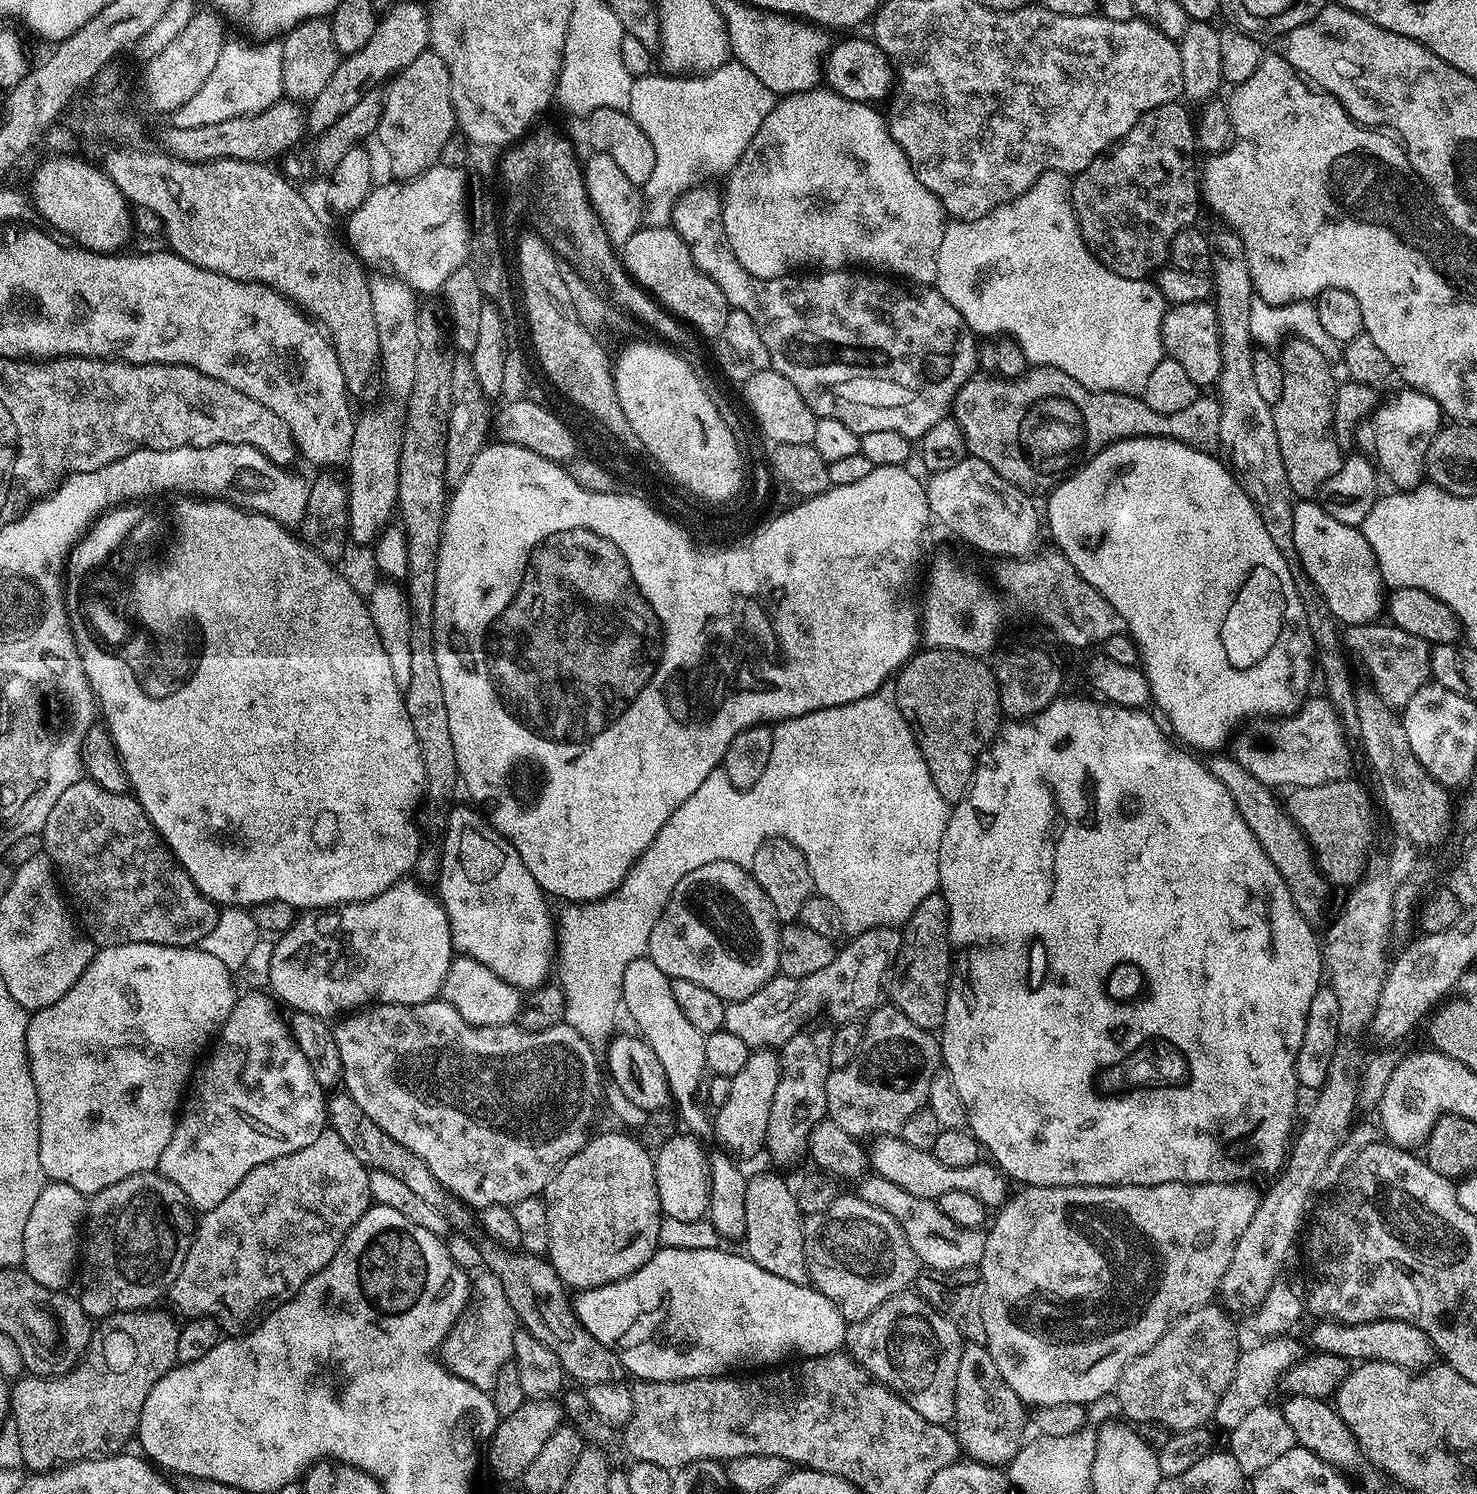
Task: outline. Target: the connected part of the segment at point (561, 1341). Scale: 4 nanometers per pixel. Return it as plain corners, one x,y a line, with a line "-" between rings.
491,1238
481,1239
479,1245
483,1267
492,1272
494,1278
498,1278
498,1282
502,1282
506,1302
510,1302
510,1306
514,1310
517,1321
522,1325
523,1331
530,1333
534,1338
538,1338
538,1342
542,1342
542,1346
554,1350
558,1362
562,1362
565,1373
571,1379
573,1376
574,1379
581,1380
581,1385
584,1386
611,1384
621,1379
620,1359
609,1348
602,1346
602,1342
598,1342
598,1338
594,1338
594,1334
590,1334
590,1330
586,1330
586,1326
582,1326
582,1322
576,1316
576,1310
570,1296
568,1300
569,1289
562,1282
562,1278
556,1273
551,1262
545,1259
544,1256
535,1256
529,1252
517,1250
512,1246
502,1245
499,1241

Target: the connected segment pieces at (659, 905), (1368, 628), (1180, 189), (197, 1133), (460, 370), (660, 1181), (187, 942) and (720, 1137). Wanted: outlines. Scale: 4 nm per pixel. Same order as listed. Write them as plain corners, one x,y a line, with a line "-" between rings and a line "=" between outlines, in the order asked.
895,683
883,684
874,694
866,698
858,698
854,702
846,702
842,706
830,706
822,710
814,710
810,714
779,721
772,728
770,762
766,762
766,770
762,770
762,778
758,778
758,782
754,782
752,788
735,788
730,778
726,778
723,767
716,768
706,777
706,782
702,782
702,786
698,786
698,790
694,790
694,794
690,794
690,798
686,798
686,802
682,802
682,806
678,806
678,810
674,810
674,814
666,818
666,826
658,830
654,842
650,842
646,851
633,862
632,869
615,890
608,896
601,897
600,900
565,903
564,909
558,912
558,972
560,968
558,983
565,998
564,1023
578,1030
578,1034
582,1034
582,1038
592,1047
593,1052
603,1053
617,1031
615,1030
616,1015
621,1015
622,1012
624,998
622,977
626,974
626,966
630,966
630,962
641,959
647,953
650,930
654,930
658,918
662,918
670,902
670,894
674,894
674,886
678,886
678,882
682,882
682,878
686,878
690,870
698,870
698,866
706,866
710,862
734,862
751,866
754,862
754,854
758,854
758,846
762,846
767,840
773,838
789,840
791,844
798,846
798,850
802,850
808,869
812,871
815,891
821,896
830,898
830,902
834,902
834,906
838,906
838,910
844,913
844,927
849,933
855,934
875,928
894,928
907,924
918,902
922,902
922,898
926,898
940,887
938,850
942,846
942,834
946,834
949,811
949,804
942,798
942,794
938,794
938,786
934,786
934,778
930,778
930,770
922,758
922,750
906,718
902,718
902,710
898,710
=
1391,622
1351,625
1346,632
1346,644
1368,663
1368,672
1372,675
1371,687
1394,710
1403,710
1406,702
1410,702
1410,698
1414,696
1414,690
1429,683
1428,641
1414,634
1406,634
1406,630
1396,627
=
1180,102
1163,104
1142,114
1121,140
1094,158
1086,170
1075,173
1072,180
1072,205
1086,246
1100,264
1105,264
1114,274
1122,274
1122,278
1147,280
1169,261
1171,267
1190,274
1208,276
1211,273
1212,251
1208,236
1196,228
1188,228
1195,222
1200,208
1202,212
1202,188
1198,183
1194,120
1188,117
1182,105
=
264,990
244,993
220,1025
210,1048
212,1057
195,1069
194,1083
183,1101
174,1134
170,1142
166,1142
166,1150
162,1150
158,1169
160,1175
186,1194
189,1204
200,1214
214,1210
254,1166
310,1146
318,1134
326,1131
329,1123
326,1090
316,1081
310,1062
306,1062
306,1054
296,1045
289,1021
280,1013
281,1005
=
460,354
453,359
450,394
452,395
452,409
448,419
444,478
448,482
459,482
466,474
466,470
474,466
474,458
478,458
478,454
490,440
490,412
488,416
490,400
485,396
482,386
478,386
478,377
474,374
471,355
=
678,1132
655,1153
655,1185
658,1188
661,1213
666,1218
692,1222
703,1219
707,1215
711,1161
707,1150
705,1152
701,1144
703,1143
697,1137
686,1132
=
80,779
74,782
72,786
62,790
62,796
55,803
54,810
50,811
50,816
46,820
42,837
43,851
52,859
52,867
56,869
59,879
62,881
63,891
74,909
83,931
88,939
100,948
109,948
119,944
161,944
162,946
190,948
199,945
201,940
210,934
215,923
219,920
221,909
213,904
210,898
202,895
198,890
198,886
194,886
190,874
180,865
179,860
172,855
167,844
161,841
160,833
156,831
156,828
150,822
144,807
136,801
135,795
128,792
110,794
110,790
104,790
102,786
98,786
92,780
=
772,1050
753,1051
746,1066
731,1077
730,1098
726,1098
726,1102
722,1102
722,1106
714,1112
714,1140
729,1156
744,1161
765,1151
770,1102
774,1102
774,1086
778,1086
780,1081
780,1057

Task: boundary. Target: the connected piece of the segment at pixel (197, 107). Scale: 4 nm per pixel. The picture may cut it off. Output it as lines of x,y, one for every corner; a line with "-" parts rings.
248,42
252,44
225,43
218,63
202,90
193,94
178,110
170,113
174,126
210,126
210,122
226,122
226,118
238,118
258,114
272,104
277,104
284,96
282,86
282,43

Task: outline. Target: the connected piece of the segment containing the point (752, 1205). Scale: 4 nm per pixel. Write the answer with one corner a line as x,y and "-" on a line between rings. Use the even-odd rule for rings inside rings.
756,1172
748,1176
746,1186
746,1230
742,1241
746,1246
748,1259
753,1260
762,1270
770,1270
770,1274
778,1274
778,1278
786,1278
786,1282
808,1284
808,1267
804,1253
804,1216
798,1202
794,1202
794,1194
790,1190
787,1179
776,1172

